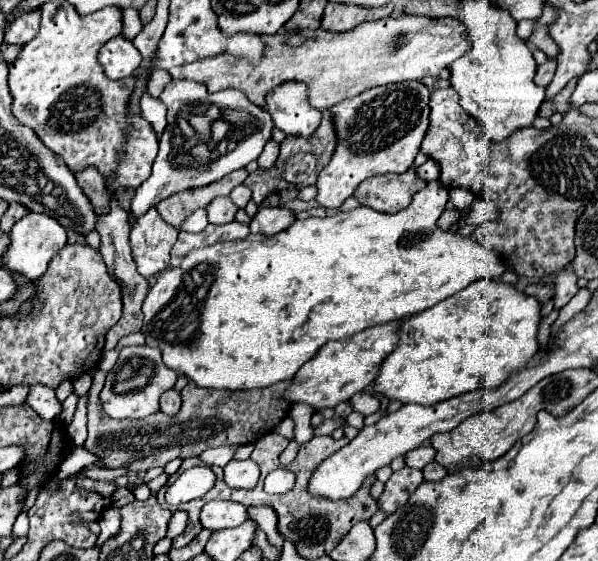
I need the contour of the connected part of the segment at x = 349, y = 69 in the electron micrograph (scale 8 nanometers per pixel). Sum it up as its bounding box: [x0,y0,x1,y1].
[170,16,468,110]

